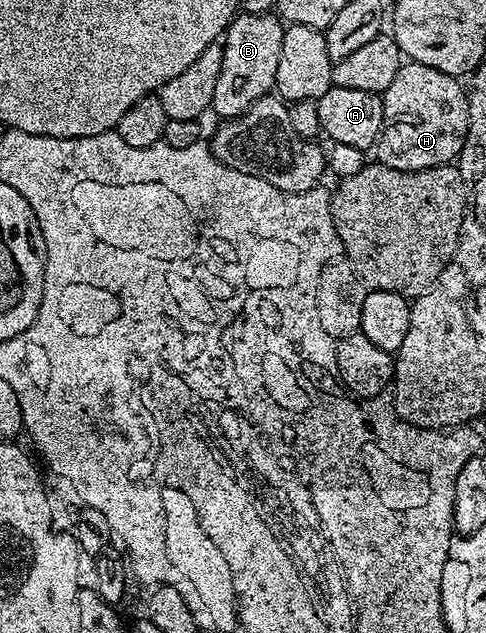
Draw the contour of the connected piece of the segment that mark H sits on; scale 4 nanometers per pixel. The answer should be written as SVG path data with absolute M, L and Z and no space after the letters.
M405 61L398 76L383 92L384 128L380 132L380 141L374 147L379 165L389 166L395 170L425 170L431 166L442 166L459 159L468 139L468 94L460 87L459 77L438 72L426 64Z

